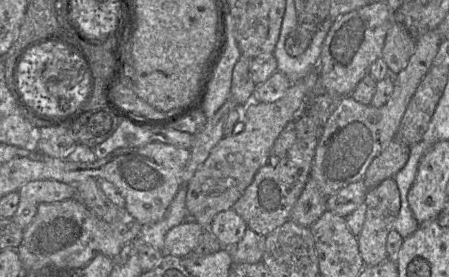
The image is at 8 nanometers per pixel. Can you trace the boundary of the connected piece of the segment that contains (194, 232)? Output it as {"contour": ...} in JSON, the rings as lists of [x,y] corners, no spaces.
{"contour":[[[183,222],[175,226],[165,236],[164,252],[184,258],[198,246],[204,228],[197,222]]]}

